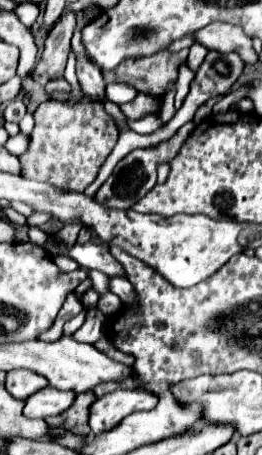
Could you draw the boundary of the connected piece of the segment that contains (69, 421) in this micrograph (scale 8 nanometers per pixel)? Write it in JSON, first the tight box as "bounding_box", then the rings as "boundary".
{"bounding_box":[53,392,95,436],"boundary":[[[83,392],[75,396],[75,402],[71,404],[71,408],[67,408],[61,416],[57,416],[53,422],[57,422],[59,426],[63,426],[65,430],[71,430],[79,436],[87,436],[91,432],[89,428],[89,408],[95,402],[95,394],[93,392]]]}

